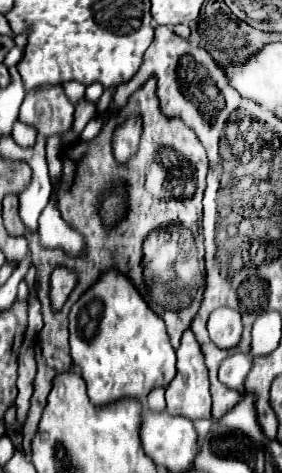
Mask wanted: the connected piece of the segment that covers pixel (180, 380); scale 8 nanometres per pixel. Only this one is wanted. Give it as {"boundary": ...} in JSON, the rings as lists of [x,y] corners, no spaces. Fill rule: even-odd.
{"boundary":[[[186,330],[182,334],[182,344],[176,350],[178,364],[176,364],[176,376],[166,386],[166,412],[172,416],[184,416],[188,420],[200,420],[210,418],[210,392],[208,392],[208,368],[204,364],[202,348],[198,348],[196,336]]]}

